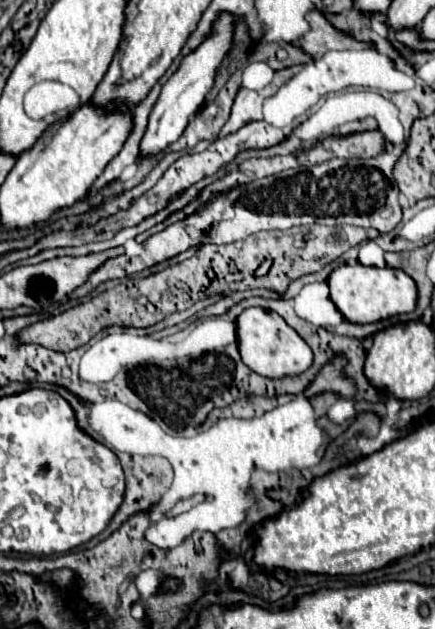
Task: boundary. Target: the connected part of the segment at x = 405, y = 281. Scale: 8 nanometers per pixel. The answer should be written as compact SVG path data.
M343 264L337 266L329 276L331 300L335 302L337 310L343 314L345 320L353 324L371 324L381 322L385 318L397 314L409 314L415 310L417 302L417 286L411 276L403 270L393 268L367 268L363 264Z

